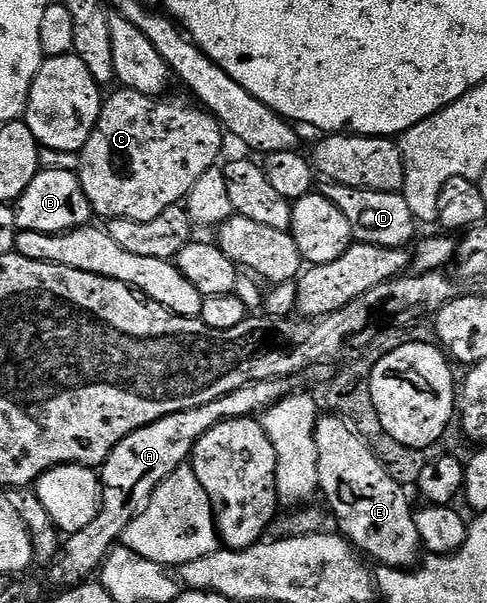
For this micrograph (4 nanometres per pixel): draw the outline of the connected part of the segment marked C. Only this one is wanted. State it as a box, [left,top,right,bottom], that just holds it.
[76,87,224,223]

